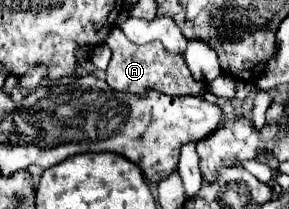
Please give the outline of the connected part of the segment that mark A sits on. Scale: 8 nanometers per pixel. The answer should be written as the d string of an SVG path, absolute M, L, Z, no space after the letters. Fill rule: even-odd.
M114 27L106 39L106 45L112 49L112 59L106 69L106 83L112 89L132 93L132 95L146 95L148 89L154 89L164 95L192 95L192 97L204 99L206 85L200 85L192 77L192 71L188 69L182 55L172 55L164 51L164 45L160 41L134 45L134 43L128 43L128 39L118 27Z

